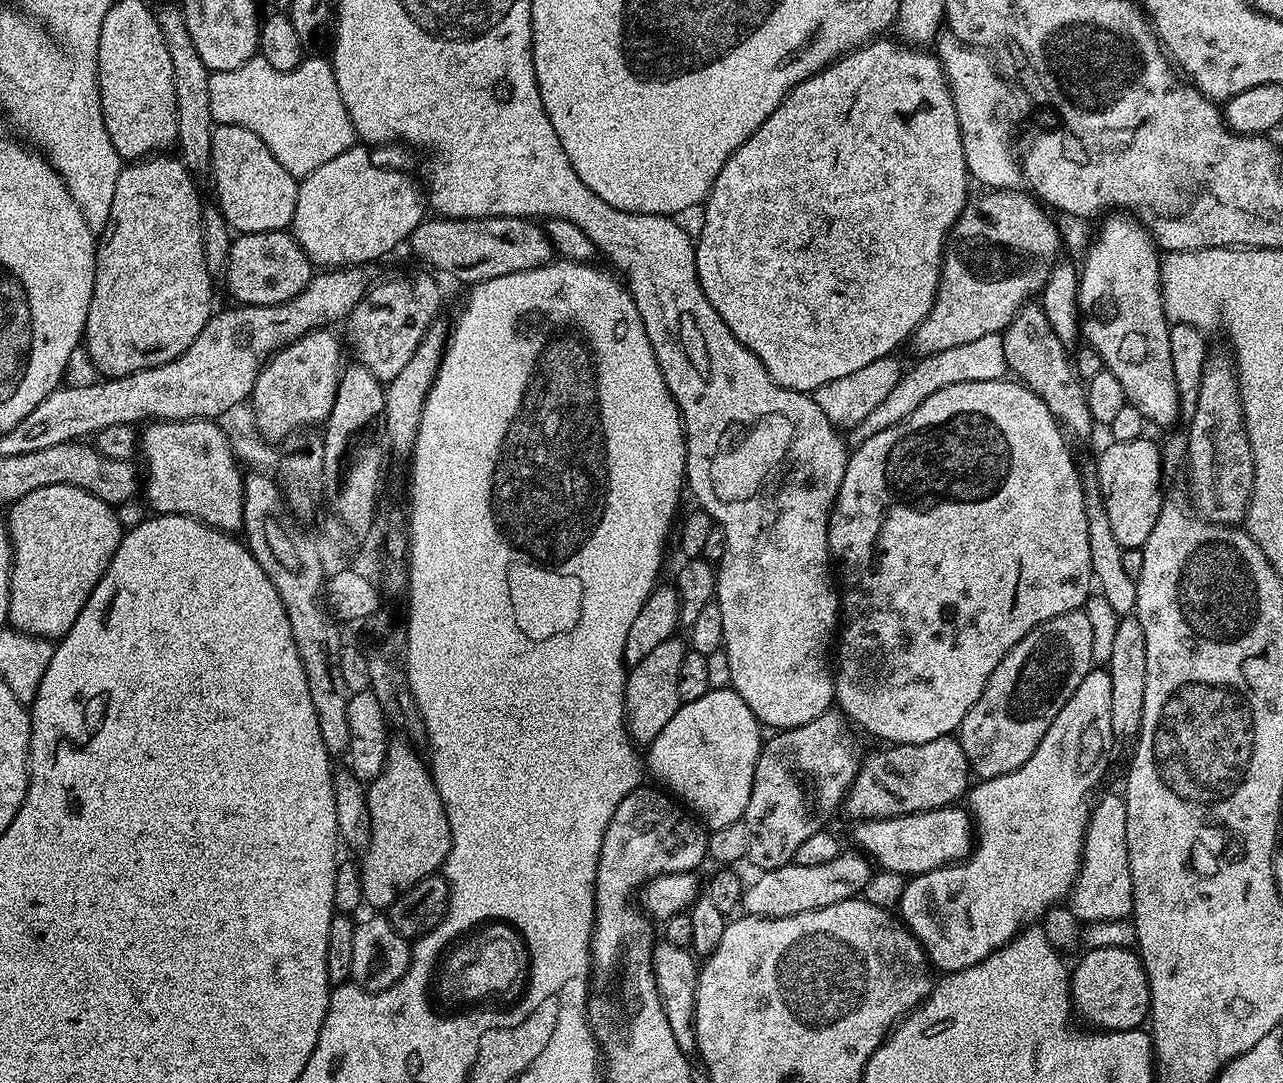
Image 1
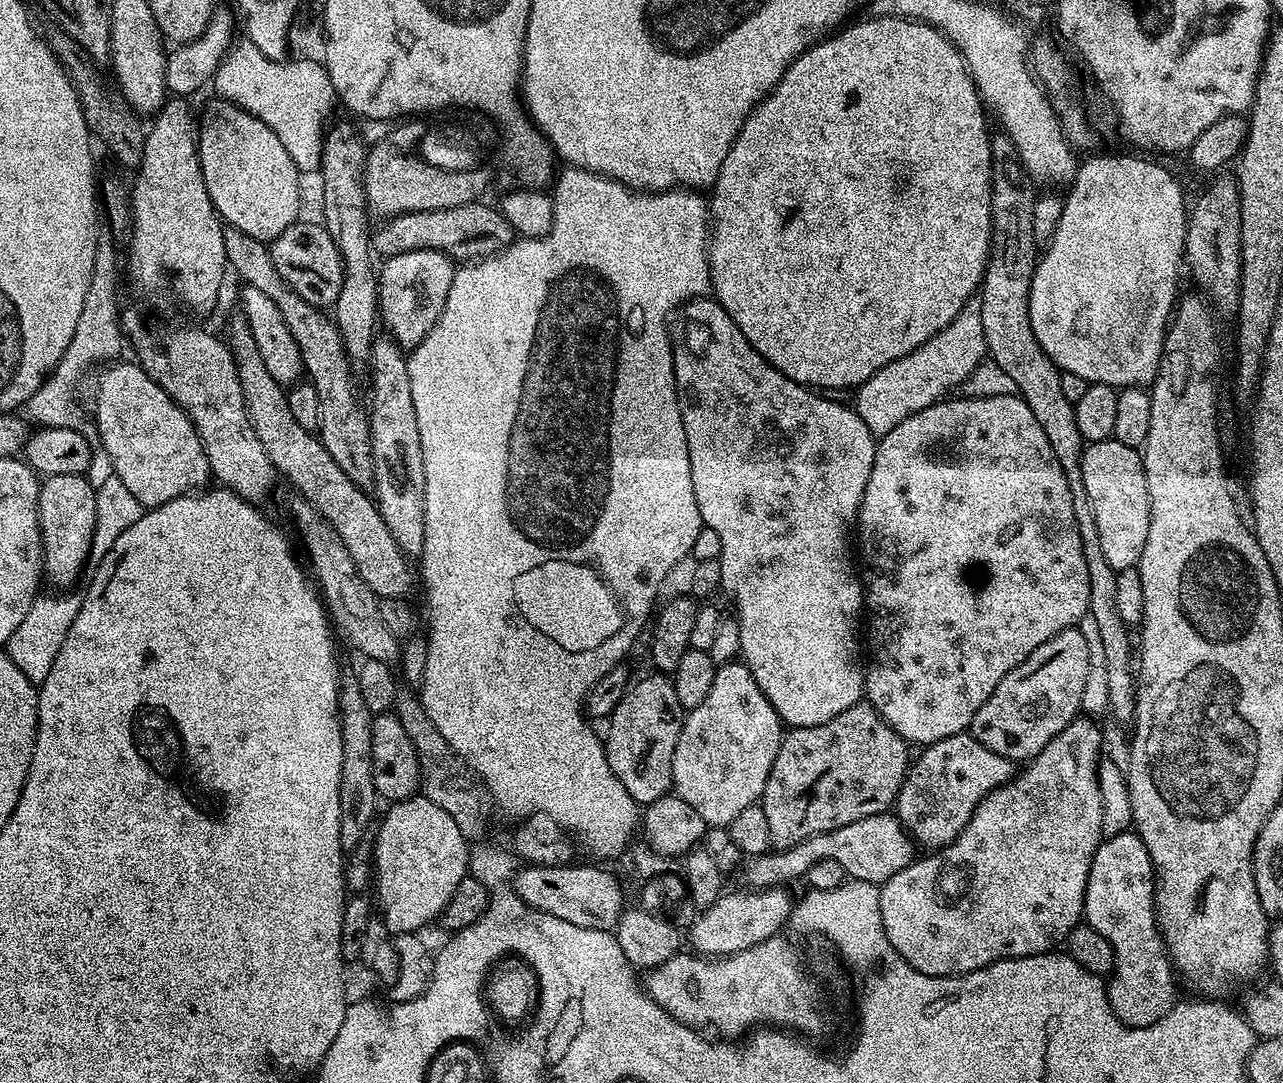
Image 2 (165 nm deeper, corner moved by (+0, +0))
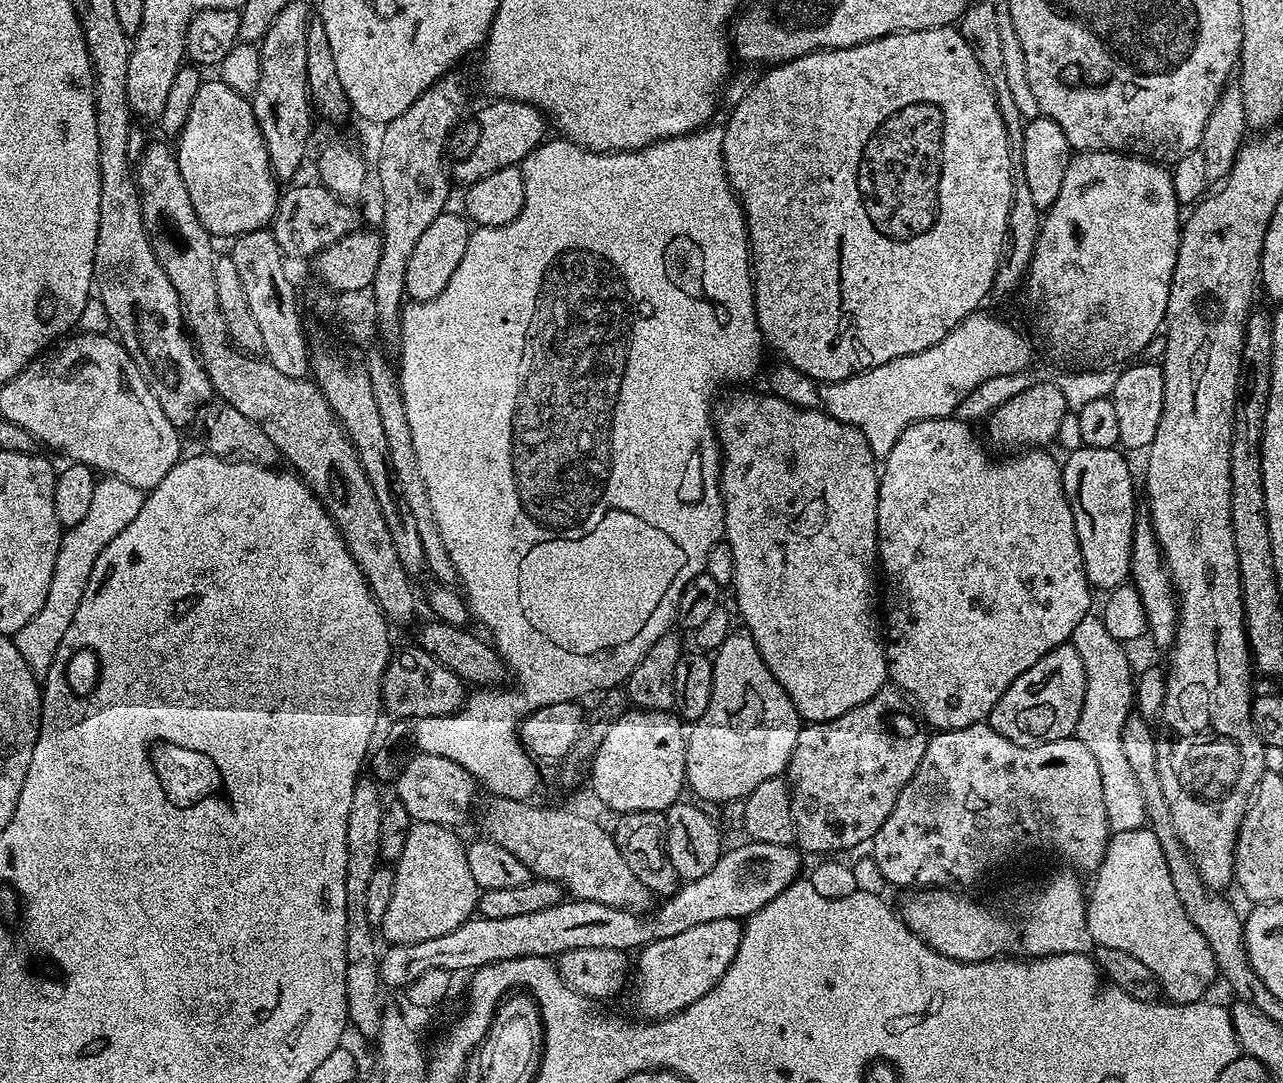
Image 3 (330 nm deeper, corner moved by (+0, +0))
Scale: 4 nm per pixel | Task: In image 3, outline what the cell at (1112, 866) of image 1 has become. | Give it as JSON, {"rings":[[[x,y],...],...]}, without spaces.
{"rings":[[[1089,614],[1086,618],[1082,618],[1082,622],[1078,622],[1078,626],[1074,626],[1074,634],[1071,641],[1074,650],[1078,650],[1078,658],[1082,658],[1082,666],[1086,670],[1086,694],[1082,702],[1082,714],[1076,723],[1076,730],[1074,733],[1075,739],[1082,742],[1082,746],[1086,746],[1086,750],[1090,750],[1090,754],[1094,754],[1094,762],[1098,762],[1098,774],[1102,774],[1102,802],[1106,802],[1106,818],[1108,819],[1108,827],[1112,832],[1121,832],[1122,830],[1138,830],[1145,827],[1146,824],[1146,805],[1142,803],[1142,793],[1138,787],[1138,781],[1135,780],[1133,772],[1130,771],[1130,765],[1126,754],[1122,750],[1122,726],[1126,722],[1126,718],[1133,715],[1134,712],[1134,669],[1132,664],[1128,661],[1128,656],[1124,653],[1125,645],[1121,641],[1116,640],[1112,635],[1106,631],[1106,626],[1102,622],[1099,614]]]}

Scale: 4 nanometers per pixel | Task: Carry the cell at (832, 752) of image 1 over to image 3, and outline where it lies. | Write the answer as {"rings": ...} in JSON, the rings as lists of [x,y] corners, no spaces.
{"rings":[[[885,686],[881,688],[878,694],[874,694],[874,698],[862,702],[862,706],[854,706],[854,710],[850,710],[838,718],[808,722],[801,727],[798,734],[798,742],[794,742],[792,756],[788,759],[786,779],[792,794],[792,813],[794,814],[794,826],[796,827],[796,844],[805,853],[808,851],[824,852],[820,854],[844,854],[840,852],[846,851],[847,848],[856,848],[859,844],[867,845],[871,841],[876,831],[882,826],[882,822],[886,822],[886,818],[890,818],[890,810],[894,810],[894,802],[898,802],[898,794],[902,794],[906,782],[910,782],[910,778],[914,778],[914,774],[920,768],[922,754],[926,754],[930,732],[927,727],[924,727],[925,729],[920,728],[920,724],[922,725],[922,720],[914,711],[913,701],[901,695],[895,687]]]}

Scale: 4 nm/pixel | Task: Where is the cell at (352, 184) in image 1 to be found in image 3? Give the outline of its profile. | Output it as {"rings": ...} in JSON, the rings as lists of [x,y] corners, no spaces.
{"rings":[[[493,99],[480,112],[480,141],[476,149],[465,160],[451,165],[450,176],[453,181],[461,180],[464,186],[469,186],[494,174],[504,167],[519,166],[527,156],[532,155],[538,145],[546,139],[546,117],[533,104],[518,102],[517,100]]]}

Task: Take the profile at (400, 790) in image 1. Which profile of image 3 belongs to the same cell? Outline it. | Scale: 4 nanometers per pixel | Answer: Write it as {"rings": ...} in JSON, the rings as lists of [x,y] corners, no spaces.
{"rings":[[[413,823],[412,829],[408,831],[406,834],[406,846],[402,846],[402,854],[400,857],[395,860],[394,862],[394,867],[396,869],[396,873],[394,874],[394,894],[392,897],[390,897],[390,907],[386,909],[386,918],[383,920],[383,922],[378,925],[379,931],[382,933],[384,931],[384,936],[386,939],[388,939],[387,943],[389,945],[394,945],[394,944],[413,944],[414,942],[426,942],[426,938],[438,938],[442,934],[450,934],[450,930],[458,930],[458,926],[460,924],[465,924],[467,920],[473,919],[474,913],[477,911],[478,908],[478,889],[476,887],[476,883],[474,882],[474,877],[471,876],[470,874],[470,865],[467,864],[466,862],[466,854],[468,853],[468,849],[466,847],[465,841],[460,841],[460,836],[458,833],[459,831],[453,830],[449,825],[446,824],[418,824],[418,823]]]}

